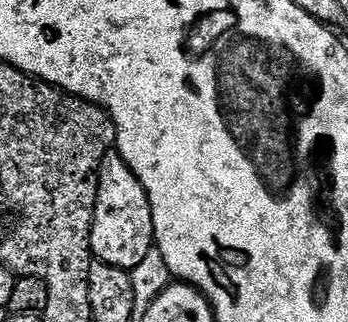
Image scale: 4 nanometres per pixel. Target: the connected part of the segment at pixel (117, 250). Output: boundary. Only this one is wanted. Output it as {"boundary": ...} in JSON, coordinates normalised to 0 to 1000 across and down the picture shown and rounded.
{"boundary":[[[319,463],[305,472],[299,500],[287,500],[270,683],[259,702],[259,776],[267,801],[284,817],[333,823],[376,845],[445,767],[437,637],[425,624],[425,599],[356,488],[336,463]]]}

